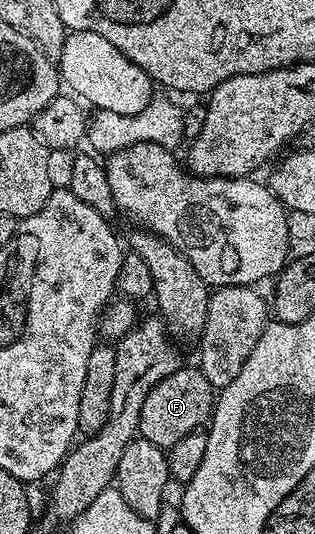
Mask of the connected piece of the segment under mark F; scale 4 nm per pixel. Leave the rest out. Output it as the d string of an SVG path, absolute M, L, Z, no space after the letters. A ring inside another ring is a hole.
M183 365L181 370L172 372L172 376L164 376L152 392L148 392L148 400L144 400L144 408L140 408L139 435L152 444L169 448L180 444L184 436L197 434L209 423L216 401L216 391L212 384L202 375L201 369L193 365Z

